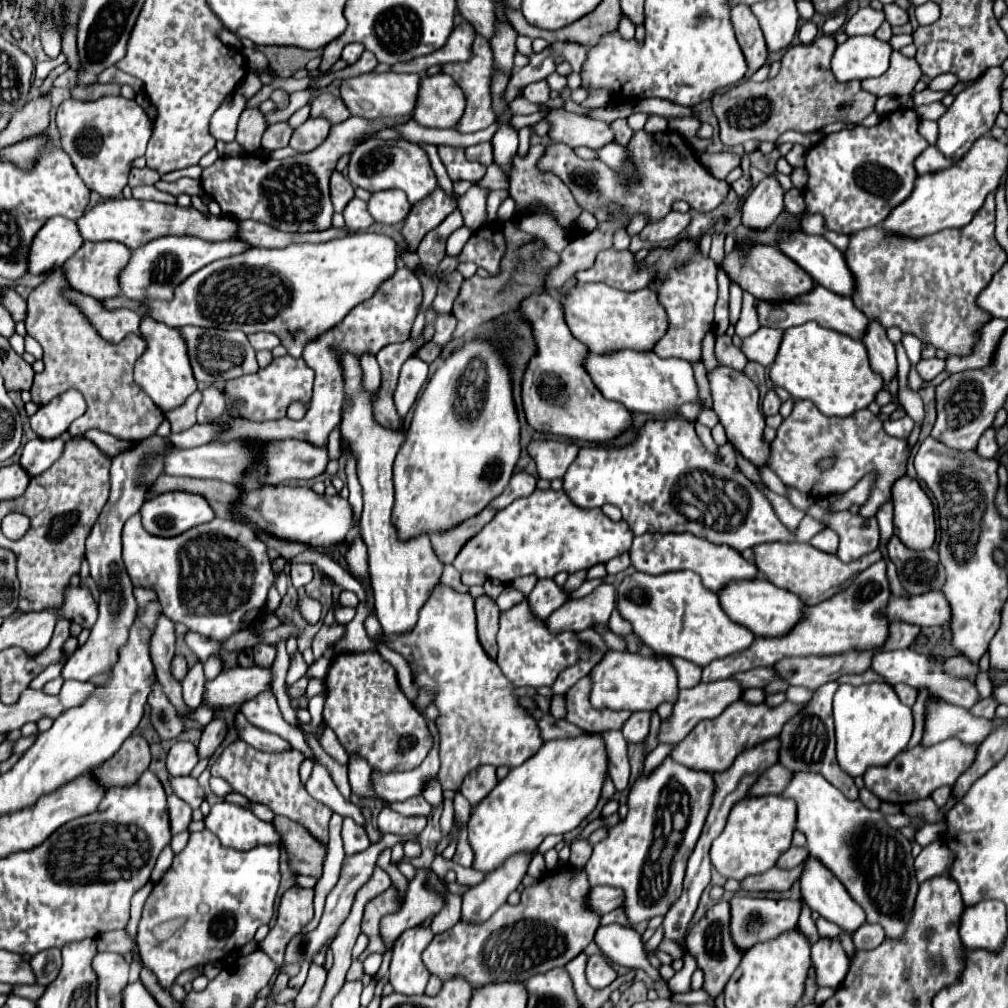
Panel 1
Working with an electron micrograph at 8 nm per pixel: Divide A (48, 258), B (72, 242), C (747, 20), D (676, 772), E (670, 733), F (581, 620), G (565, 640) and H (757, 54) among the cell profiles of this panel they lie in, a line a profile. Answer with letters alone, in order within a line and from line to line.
A B
C H
D
E
F
G

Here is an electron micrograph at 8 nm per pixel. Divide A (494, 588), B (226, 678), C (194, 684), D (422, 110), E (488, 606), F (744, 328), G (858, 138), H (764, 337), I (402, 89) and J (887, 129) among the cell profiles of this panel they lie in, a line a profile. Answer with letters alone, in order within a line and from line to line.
A
B
C
D
E
F
G J
H
I

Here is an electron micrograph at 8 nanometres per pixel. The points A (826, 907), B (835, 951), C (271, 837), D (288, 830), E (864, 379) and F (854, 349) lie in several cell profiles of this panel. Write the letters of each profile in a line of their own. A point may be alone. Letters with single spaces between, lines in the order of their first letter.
A
B
C
D
E F

